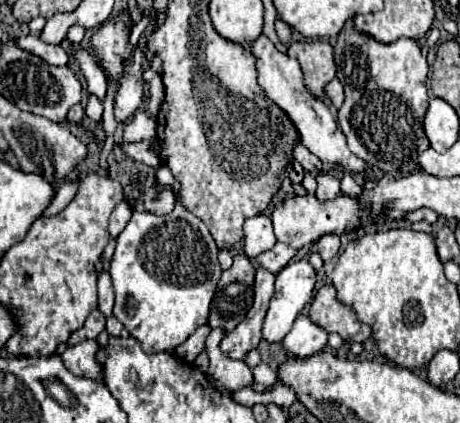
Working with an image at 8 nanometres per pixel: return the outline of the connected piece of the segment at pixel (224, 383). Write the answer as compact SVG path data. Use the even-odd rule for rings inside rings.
M212 330L208 334L206 352L210 356L210 368L208 368L206 376L208 376L208 382L216 390L220 390L222 394L232 394L232 388L246 388L246 386L254 384L254 376L246 362L232 360L218 348L224 334L226 332L218 332L218 330Z

